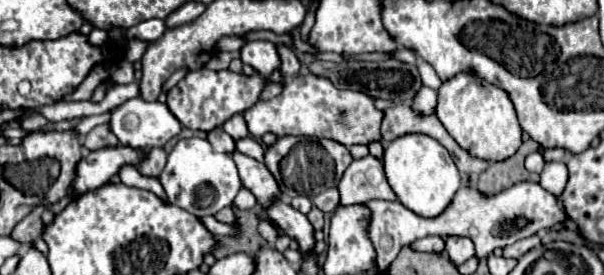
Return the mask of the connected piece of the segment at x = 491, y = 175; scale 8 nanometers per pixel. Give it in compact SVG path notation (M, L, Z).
M527 139L523 141L523 145L517 149L517 153L513 157L507 157L505 161L497 161L491 163L489 169L485 169L485 173L481 173L481 181L477 183L477 189L485 195L485 197L495 197L497 193L513 187L519 181L539 181L537 173L529 173L523 167L523 161L529 153L537 151L541 145L537 145L537 141Z

